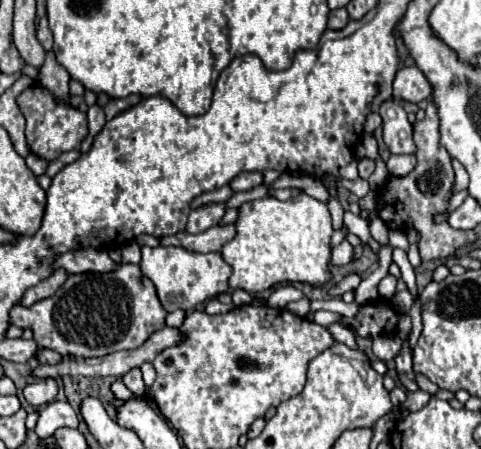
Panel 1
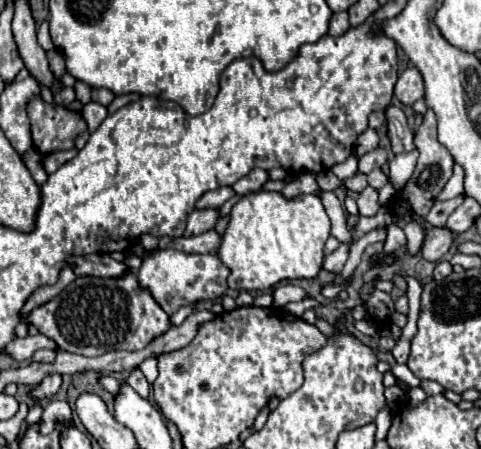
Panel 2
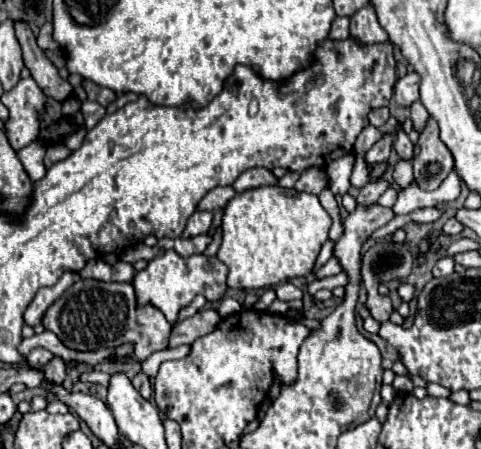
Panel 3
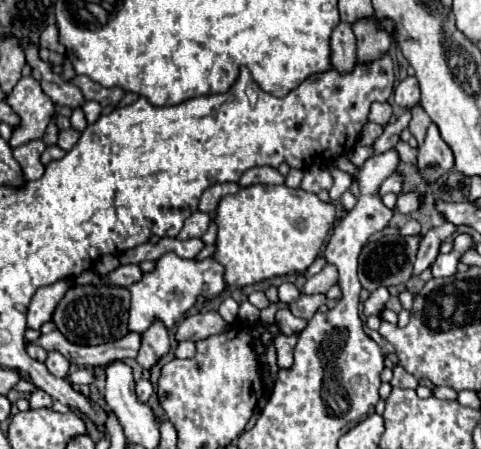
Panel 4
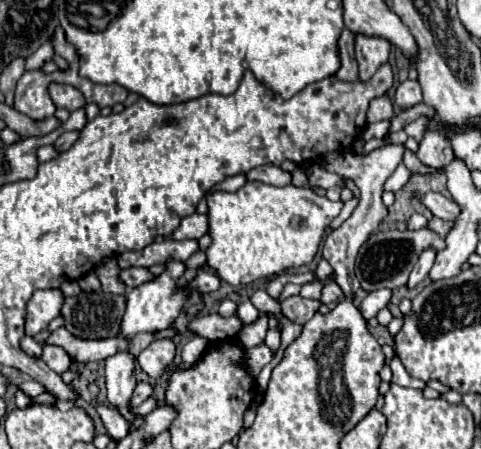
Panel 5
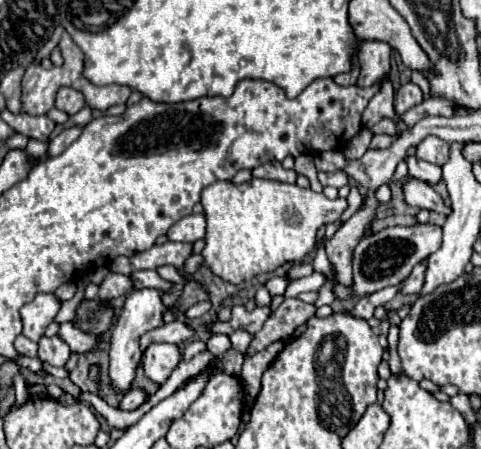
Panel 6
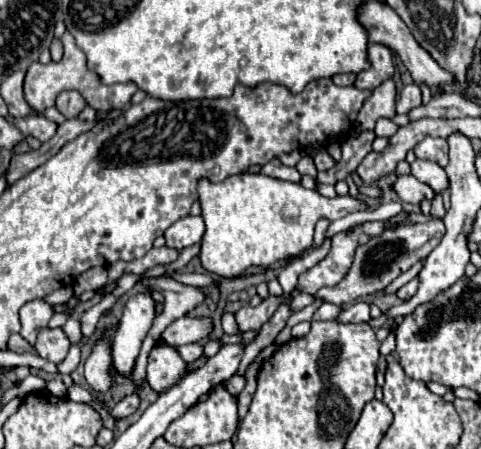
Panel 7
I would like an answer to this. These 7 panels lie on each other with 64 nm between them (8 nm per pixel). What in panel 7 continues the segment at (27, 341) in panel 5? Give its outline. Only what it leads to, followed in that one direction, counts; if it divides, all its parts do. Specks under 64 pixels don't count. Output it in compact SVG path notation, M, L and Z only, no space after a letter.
M12 334L8 338L8 350L12 350L12 352L32 352L34 348L20 334Z

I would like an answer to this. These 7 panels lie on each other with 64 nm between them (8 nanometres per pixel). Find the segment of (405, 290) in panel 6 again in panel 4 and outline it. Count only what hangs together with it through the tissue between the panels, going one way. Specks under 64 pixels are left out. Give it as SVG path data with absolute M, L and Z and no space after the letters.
M444 222L440 228L432 228L430 232L424 234L424 238L420 242L420 248L418 248L418 256L416 256L416 264L414 264L412 276L420 276L426 268L432 266L432 262L434 262L434 258L438 254L438 248L440 248L438 242L442 242L448 236L452 236L454 232L456 232L456 226Z

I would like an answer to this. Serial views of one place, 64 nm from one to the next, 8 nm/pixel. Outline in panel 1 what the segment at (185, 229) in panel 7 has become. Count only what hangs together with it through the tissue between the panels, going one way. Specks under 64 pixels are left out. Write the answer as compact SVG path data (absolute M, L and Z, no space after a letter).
M206 204L202 208L196 208L188 216L186 232L188 234L200 234L200 232L216 226L222 216L224 216L224 204Z

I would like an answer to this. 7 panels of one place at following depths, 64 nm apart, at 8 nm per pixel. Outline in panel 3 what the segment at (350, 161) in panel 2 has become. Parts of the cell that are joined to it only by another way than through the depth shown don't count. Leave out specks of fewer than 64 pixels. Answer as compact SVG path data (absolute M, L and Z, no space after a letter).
M348 154L348 156L342 156L338 160L334 160L332 164L328 164L328 176L332 180L332 194L334 196L342 196L348 192L350 188L350 174L352 174L352 168L354 168L354 156Z

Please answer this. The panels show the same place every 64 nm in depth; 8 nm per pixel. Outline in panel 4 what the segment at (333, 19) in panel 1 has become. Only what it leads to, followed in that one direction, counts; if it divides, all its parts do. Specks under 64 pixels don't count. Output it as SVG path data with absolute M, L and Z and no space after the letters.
M340 22L332 34L332 64L340 74L348 74L356 66L356 38L346 22Z

